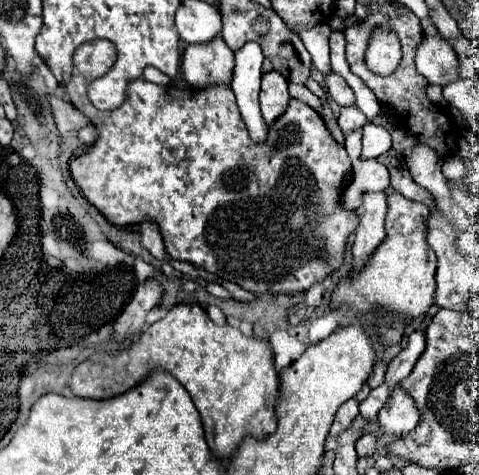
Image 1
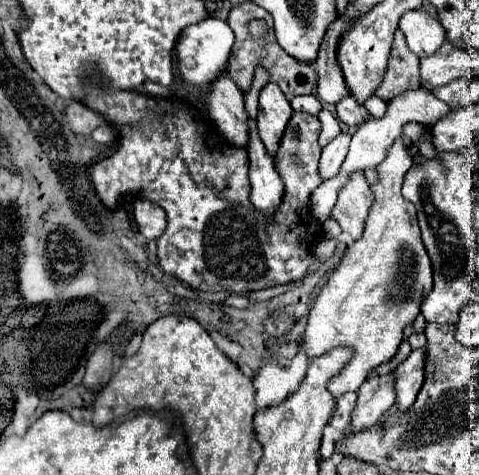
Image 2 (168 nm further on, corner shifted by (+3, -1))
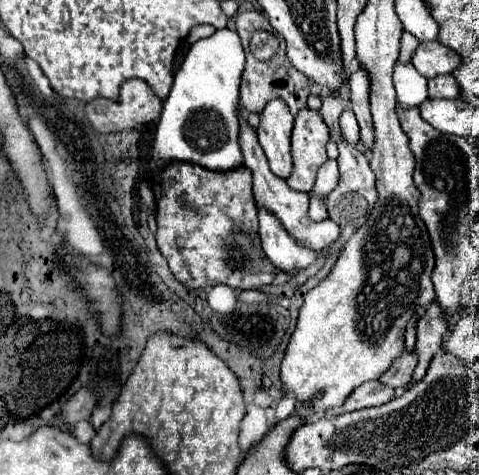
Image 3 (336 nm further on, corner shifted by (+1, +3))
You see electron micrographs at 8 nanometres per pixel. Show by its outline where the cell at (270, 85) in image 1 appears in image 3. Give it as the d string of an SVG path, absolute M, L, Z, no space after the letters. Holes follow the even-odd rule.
M281 99L267 103L267 107L261 113L257 137L267 155L271 171L281 179L287 179L293 169L291 129L293 115L287 111L287 105Z

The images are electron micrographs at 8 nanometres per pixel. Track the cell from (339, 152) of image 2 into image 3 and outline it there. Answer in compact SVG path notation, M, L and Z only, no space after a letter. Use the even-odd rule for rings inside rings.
M325 161L319 167L317 173L317 181L313 185L313 189L309 191L309 197L327 197L331 193L331 189L335 189L335 185L339 183L339 169L337 169L337 161Z

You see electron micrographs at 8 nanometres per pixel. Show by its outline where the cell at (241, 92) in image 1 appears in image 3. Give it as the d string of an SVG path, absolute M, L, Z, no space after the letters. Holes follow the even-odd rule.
M259 209L259 237L265 257L283 273L305 269L317 259L317 253L295 243L279 219L265 209Z

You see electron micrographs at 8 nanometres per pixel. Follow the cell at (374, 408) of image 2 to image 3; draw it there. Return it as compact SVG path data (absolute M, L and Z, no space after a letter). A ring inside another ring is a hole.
M403 351L395 361L393 365L389 367L389 371L383 373L383 377L379 379L383 385L387 387L393 387L393 389L399 389L399 387L407 387L411 383L411 373L415 369L417 361L415 361L415 351Z

